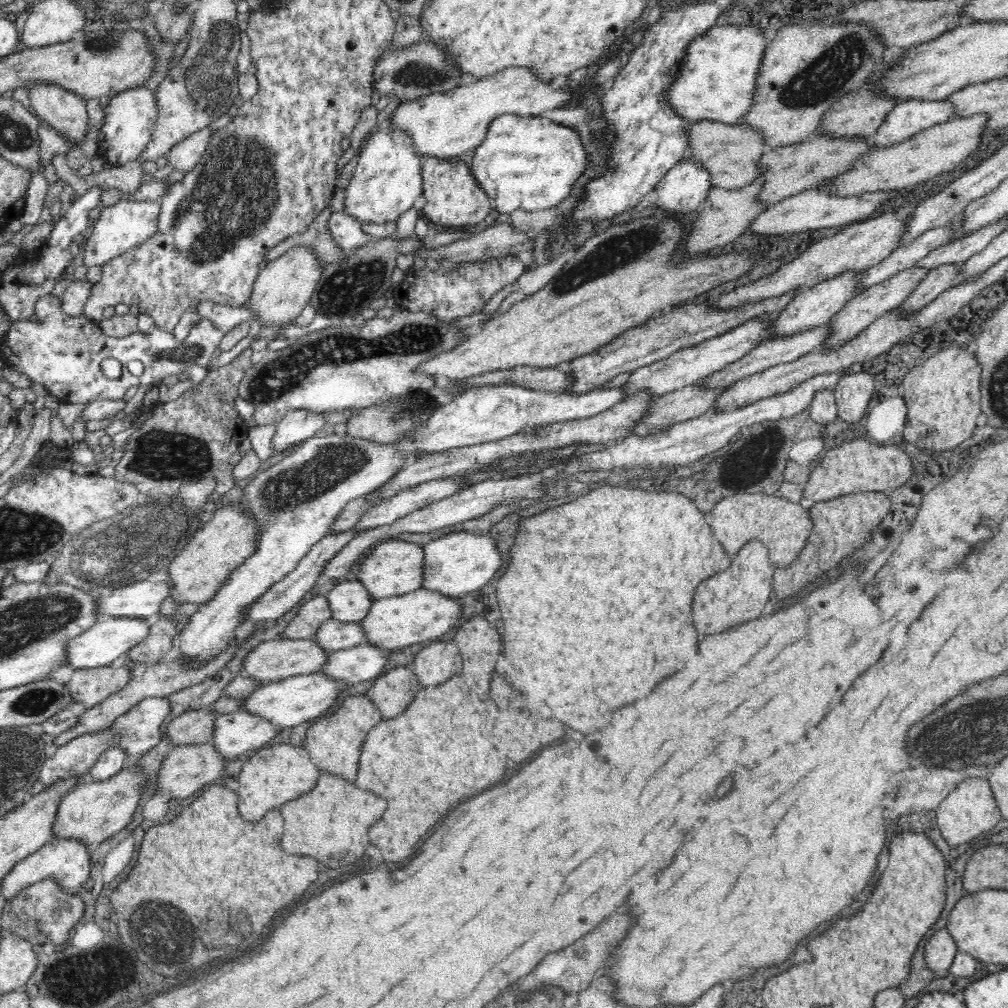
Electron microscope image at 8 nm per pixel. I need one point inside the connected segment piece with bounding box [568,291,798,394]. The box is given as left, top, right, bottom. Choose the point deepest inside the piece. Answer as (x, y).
(677, 328)

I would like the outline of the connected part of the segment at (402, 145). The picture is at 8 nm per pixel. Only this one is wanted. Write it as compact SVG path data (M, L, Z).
M379 130L372 137L366 138L365 149L359 152L357 166L353 170L344 210L357 222L384 224L398 220L400 214L419 206L423 196L423 178L421 175L422 162L414 149L410 149L410 139L406 134L395 130Z

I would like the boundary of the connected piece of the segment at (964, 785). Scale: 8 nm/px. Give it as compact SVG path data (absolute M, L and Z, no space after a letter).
M968 778L962 780L948 796L940 803L936 810L938 828L944 840L951 848L956 848L965 842L970 842L983 832L992 830L1001 819L1001 812L994 799L994 791L990 787L988 778Z

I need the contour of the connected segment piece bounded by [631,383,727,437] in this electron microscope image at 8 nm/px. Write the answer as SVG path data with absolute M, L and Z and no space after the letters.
M695 383L663 394L652 402L646 416L636 422L632 433L639 437L660 434L670 426L698 418L712 409L714 400L727 388L706 389Z

